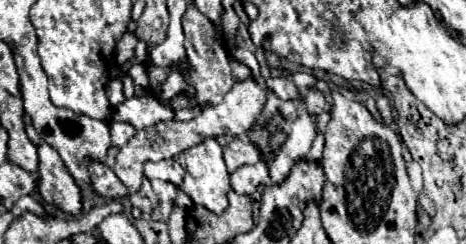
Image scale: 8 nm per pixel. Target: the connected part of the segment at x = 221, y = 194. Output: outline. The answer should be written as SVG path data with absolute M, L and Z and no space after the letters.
M207 138L201 144L187 148L185 152L177 154L177 162L185 170L181 190L193 200L193 204L205 206L207 210L221 214L227 208L227 192L231 190L231 186L229 186L229 172L225 168L225 160L223 160L223 150L217 144L217 140Z

